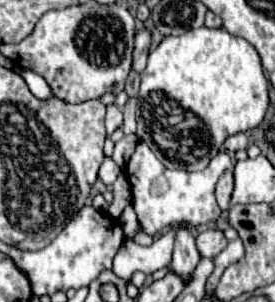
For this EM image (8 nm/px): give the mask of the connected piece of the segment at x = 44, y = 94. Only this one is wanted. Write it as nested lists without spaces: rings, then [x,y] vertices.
[[[16,68],[16,71],[23,77],[25,83],[27,83],[27,87],[31,89],[31,93],[33,93],[37,99],[49,101],[49,99],[55,97],[53,91],[51,91],[51,87],[47,85],[47,81],[45,81],[41,75],[37,75],[37,73],[33,73],[31,70],[22,68]]]

